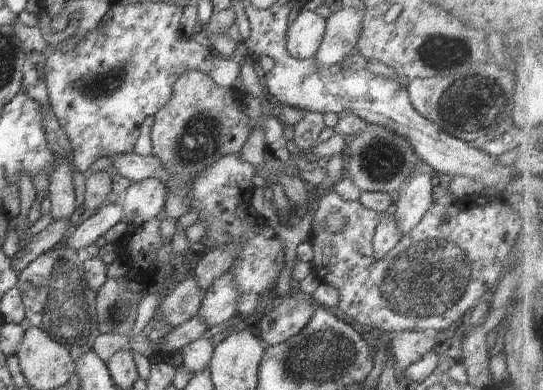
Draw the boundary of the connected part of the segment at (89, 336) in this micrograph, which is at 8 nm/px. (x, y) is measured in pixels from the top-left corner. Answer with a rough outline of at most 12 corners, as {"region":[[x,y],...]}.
{"region":[[79,254],[18,274],[25,318],[79,360],[101,335]]}

